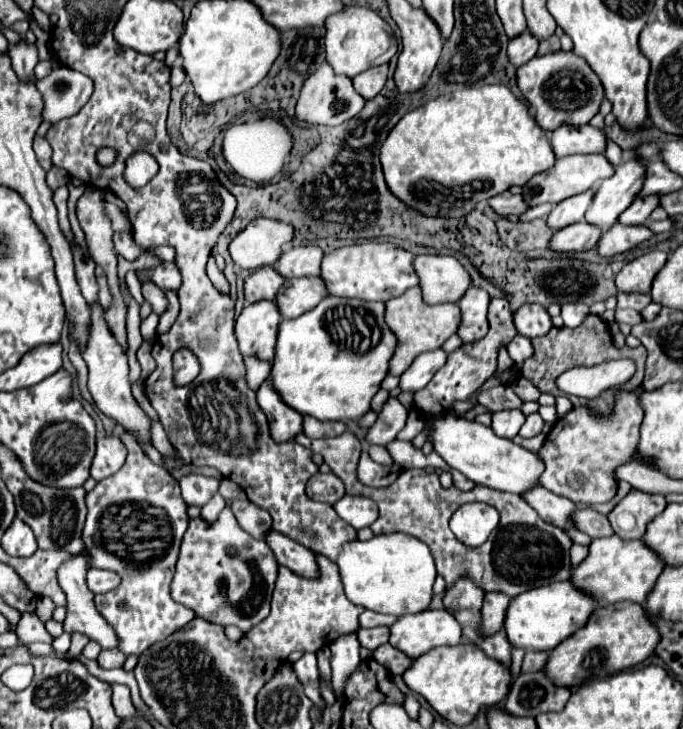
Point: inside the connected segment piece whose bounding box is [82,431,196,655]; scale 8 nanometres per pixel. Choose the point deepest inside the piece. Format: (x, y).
(136, 518)

